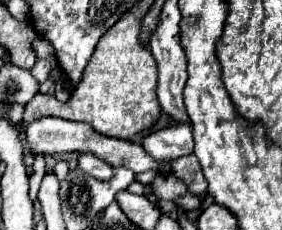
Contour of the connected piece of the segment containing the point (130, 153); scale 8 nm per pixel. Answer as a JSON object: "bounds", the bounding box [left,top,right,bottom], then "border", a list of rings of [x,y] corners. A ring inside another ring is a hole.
{"bounds":[24,118,170,174],"border":[[[42,118],[32,124],[24,124],[24,136],[26,136],[26,144],[28,144],[30,152],[34,152],[34,154],[90,152],[90,154],[102,158],[104,162],[108,162],[110,166],[124,166],[136,174],[146,172],[146,170],[154,170],[154,168],[160,172],[170,170],[168,162],[156,162],[154,158],[150,158],[150,154],[146,154],[146,150],[142,150],[140,144],[102,136],[94,128],[90,128],[90,124],[84,124],[84,122],[70,122],[70,120],[62,120],[62,118]]]}

